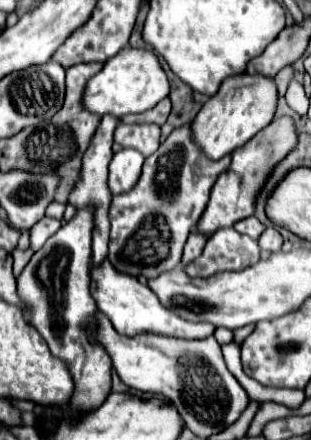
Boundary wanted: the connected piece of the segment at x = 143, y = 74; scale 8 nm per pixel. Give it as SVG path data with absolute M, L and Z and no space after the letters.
M124 47L120 53L116 53L110 61L104 63L102 71L90 77L86 83L84 95L82 95L82 107L98 117L112 115L116 119L122 119L130 113L144 113L152 109L158 101L162 101L170 91L168 79L164 69L158 63L158 57L152 51Z

